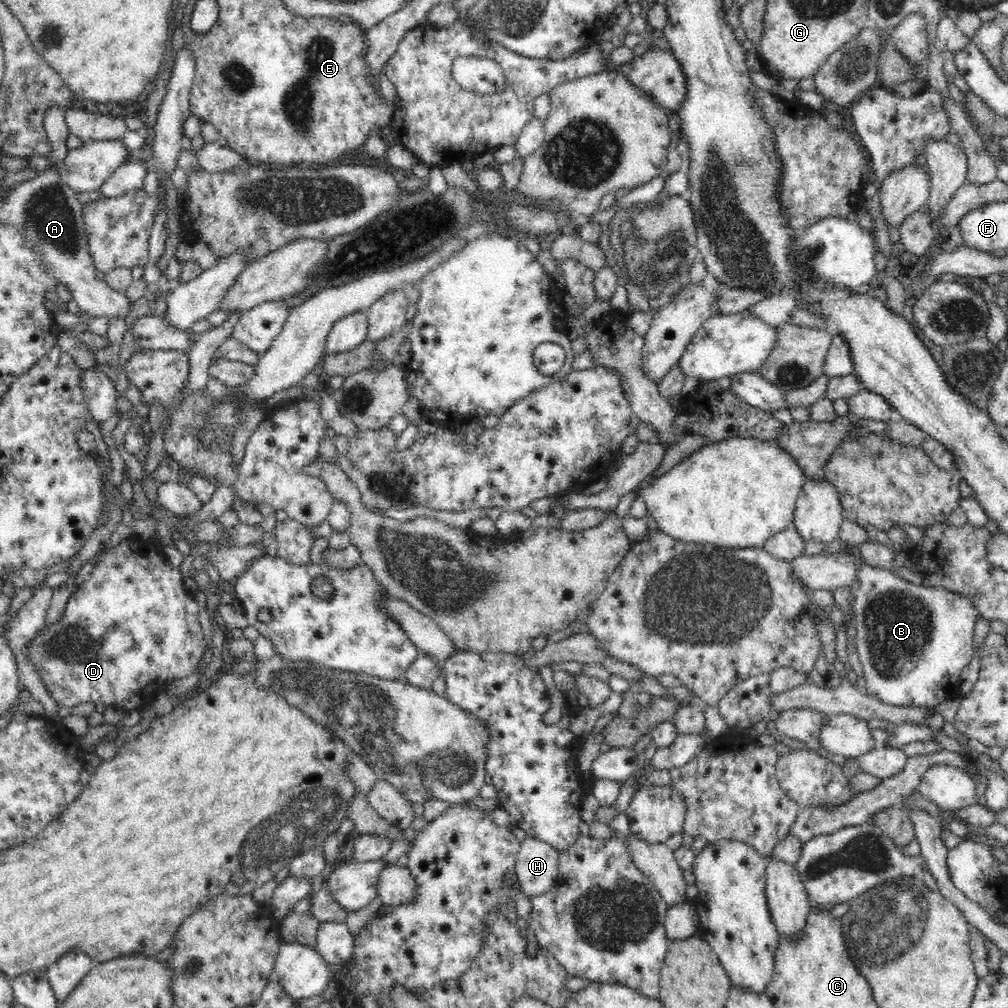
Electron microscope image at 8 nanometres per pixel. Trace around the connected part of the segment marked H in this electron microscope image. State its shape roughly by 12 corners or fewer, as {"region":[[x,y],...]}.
{"region":[[527,836],[515,872],[524,896],[552,893],[559,851]]}

